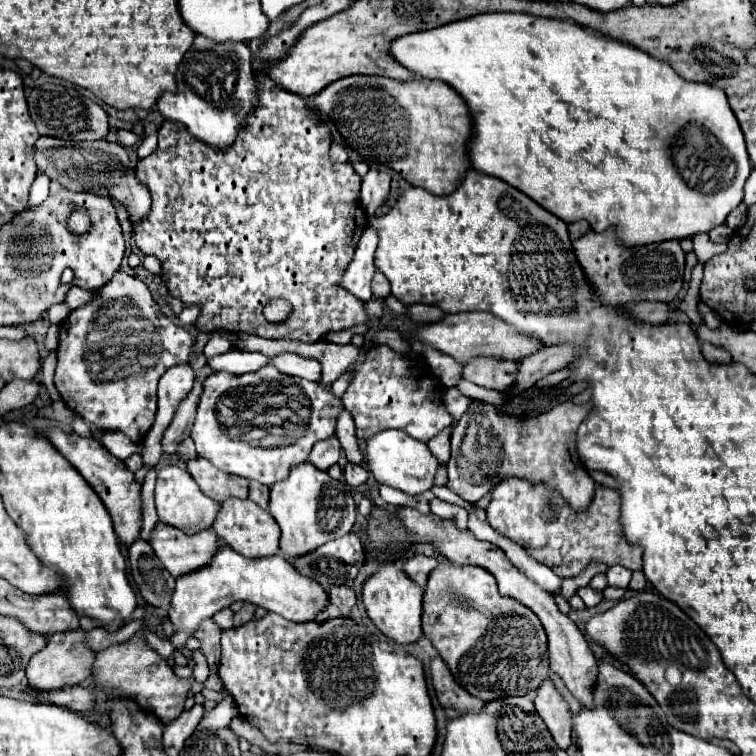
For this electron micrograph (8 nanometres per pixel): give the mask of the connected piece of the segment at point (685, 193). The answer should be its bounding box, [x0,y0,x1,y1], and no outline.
[392,12,750,246]

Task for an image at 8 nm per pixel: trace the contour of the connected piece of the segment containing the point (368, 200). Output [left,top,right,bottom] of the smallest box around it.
[360,168,390,216]

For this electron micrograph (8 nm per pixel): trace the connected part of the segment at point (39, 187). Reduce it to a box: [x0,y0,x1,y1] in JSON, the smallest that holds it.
[28,170,50,206]

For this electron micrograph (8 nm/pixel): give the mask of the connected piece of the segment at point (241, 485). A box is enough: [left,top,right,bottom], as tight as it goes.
[188,458,248,502]

